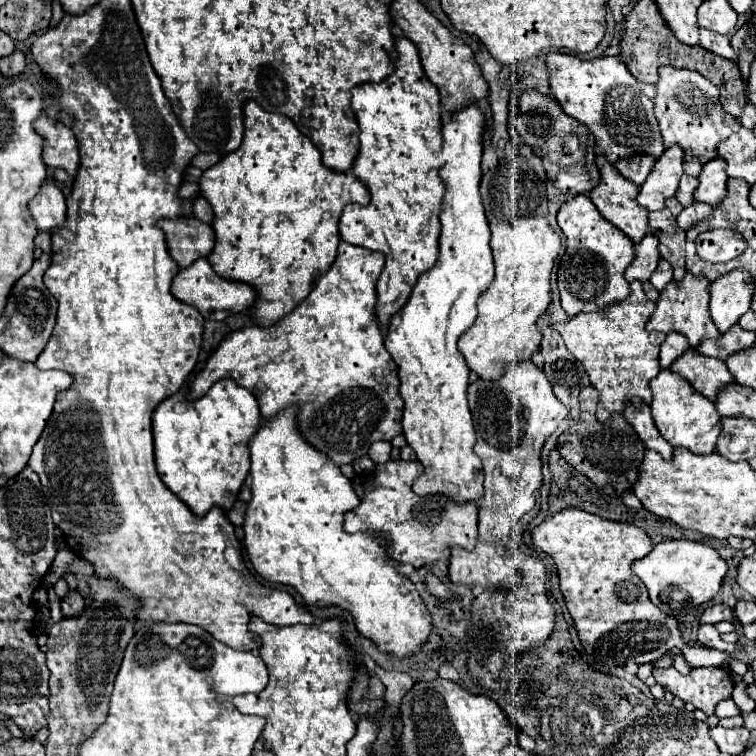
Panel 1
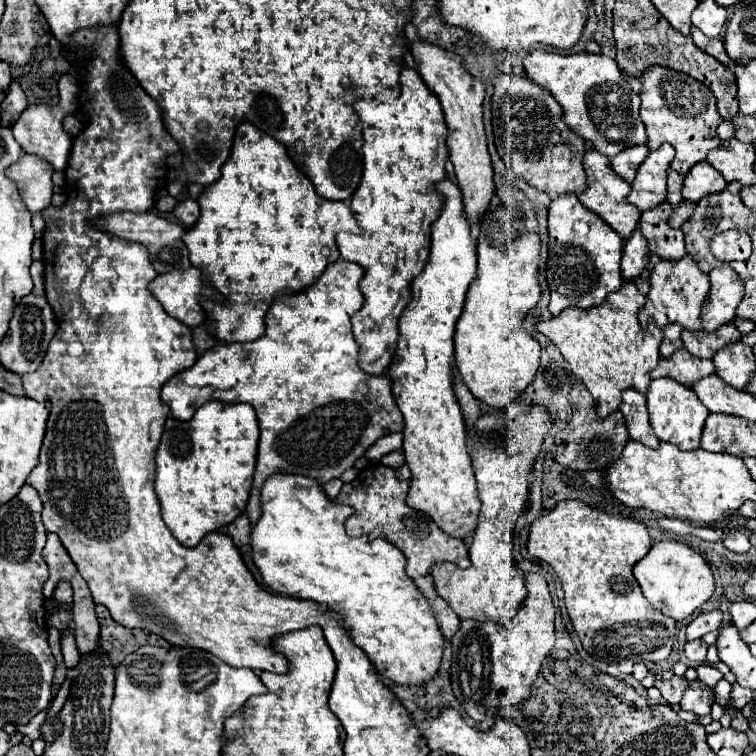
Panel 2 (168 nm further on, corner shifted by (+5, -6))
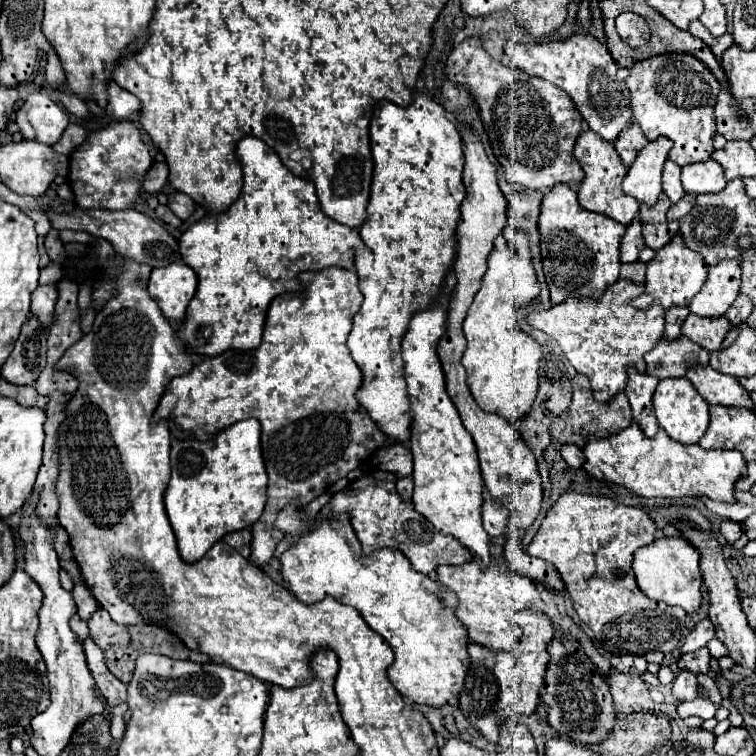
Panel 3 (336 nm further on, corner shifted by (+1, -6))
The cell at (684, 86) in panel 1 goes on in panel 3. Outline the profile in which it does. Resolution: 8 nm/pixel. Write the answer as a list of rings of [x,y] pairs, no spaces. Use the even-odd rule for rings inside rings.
[[[690,53],[656,55],[632,65],[626,79],[630,91],[630,109],[634,121],[642,127],[644,135],[654,141],[664,135],[672,139],[674,147],[668,157],[680,167],[706,161],[712,155],[714,129],[714,99],[718,97],[720,83],[712,71]]]

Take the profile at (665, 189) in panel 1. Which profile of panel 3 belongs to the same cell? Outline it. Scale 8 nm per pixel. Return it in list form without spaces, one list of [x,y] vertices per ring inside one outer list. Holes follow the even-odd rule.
[[[666,137],[648,141],[638,153],[636,161],[628,167],[628,173],[622,181],[622,191],[634,197],[638,203],[654,205],[662,193],[662,165],[668,159],[670,149],[672,141]]]

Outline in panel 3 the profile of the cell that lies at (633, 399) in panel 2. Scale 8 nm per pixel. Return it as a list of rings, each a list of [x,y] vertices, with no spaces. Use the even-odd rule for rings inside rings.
[[[628,367],[628,381],[626,381],[626,395],[632,407],[634,421],[642,427],[646,437],[654,437],[658,431],[658,419],[652,411],[652,395],[658,385],[658,377],[640,373],[634,367]]]

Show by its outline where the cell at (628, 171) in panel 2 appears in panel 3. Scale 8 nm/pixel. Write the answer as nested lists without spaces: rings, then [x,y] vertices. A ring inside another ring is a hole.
[[[632,123],[632,125],[628,125],[626,129],[620,131],[620,135],[614,141],[614,147],[616,147],[620,159],[624,161],[624,165],[628,167],[628,165],[634,163],[634,157],[640,153],[640,149],[646,143],[648,143],[648,139],[644,137],[642,129],[636,123]]]

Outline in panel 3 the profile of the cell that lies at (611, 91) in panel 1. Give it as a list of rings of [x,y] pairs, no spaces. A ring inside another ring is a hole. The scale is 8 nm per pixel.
[[[574,33],[566,41],[532,43],[532,45],[508,41],[506,55],[510,63],[522,69],[524,73],[552,81],[556,87],[564,89],[574,101],[576,109],[582,113],[588,127],[594,129],[602,139],[614,141],[614,137],[618,137],[618,133],[632,123],[628,103],[630,93],[626,93],[626,83],[618,81],[616,77],[618,65],[610,57],[608,49],[590,33]]]

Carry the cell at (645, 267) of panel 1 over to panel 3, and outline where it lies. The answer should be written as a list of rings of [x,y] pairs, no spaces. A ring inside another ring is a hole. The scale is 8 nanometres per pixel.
[[[636,217],[628,227],[626,233],[620,241],[620,261],[622,263],[634,263],[638,261],[638,253],[644,247],[644,239],[642,239],[642,225],[640,219]]]

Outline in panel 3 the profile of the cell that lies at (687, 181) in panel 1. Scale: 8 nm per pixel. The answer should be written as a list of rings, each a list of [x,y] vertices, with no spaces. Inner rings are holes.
[[[666,161],[664,163],[664,171],[662,171],[662,187],[664,187],[664,193],[668,195],[668,199],[672,203],[676,203],[686,191],[680,183],[680,167],[674,163],[674,161]]]

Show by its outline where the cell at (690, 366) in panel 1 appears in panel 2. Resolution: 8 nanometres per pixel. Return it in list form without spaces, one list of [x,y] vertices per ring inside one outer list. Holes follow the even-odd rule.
[[[684,347],[678,349],[672,357],[668,359],[660,359],[658,367],[650,373],[652,379],[658,377],[670,377],[686,387],[692,387],[698,379],[702,377],[710,377],[714,375],[714,363],[710,359],[696,359],[694,355],[690,355]]]

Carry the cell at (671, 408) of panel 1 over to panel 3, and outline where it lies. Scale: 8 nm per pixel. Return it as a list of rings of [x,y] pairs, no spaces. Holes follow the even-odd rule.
[[[662,379],[656,387],[656,393],[652,397],[654,413],[660,423],[660,427],[676,441],[680,443],[698,443],[700,437],[706,433],[710,417],[708,417],[708,403],[704,397],[700,397],[694,389],[694,385],[686,379]]]

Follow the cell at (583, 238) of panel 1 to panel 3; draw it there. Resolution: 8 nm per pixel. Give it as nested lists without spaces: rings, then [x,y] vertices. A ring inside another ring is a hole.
[[[558,183],[544,195],[540,205],[538,231],[542,267],[550,287],[552,305],[558,305],[570,297],[600,297],[610,285],[618,281],[618,245],[626,225],[612,221],[606,215],[582,209],[576,191],[572,191],[568,185]]]

